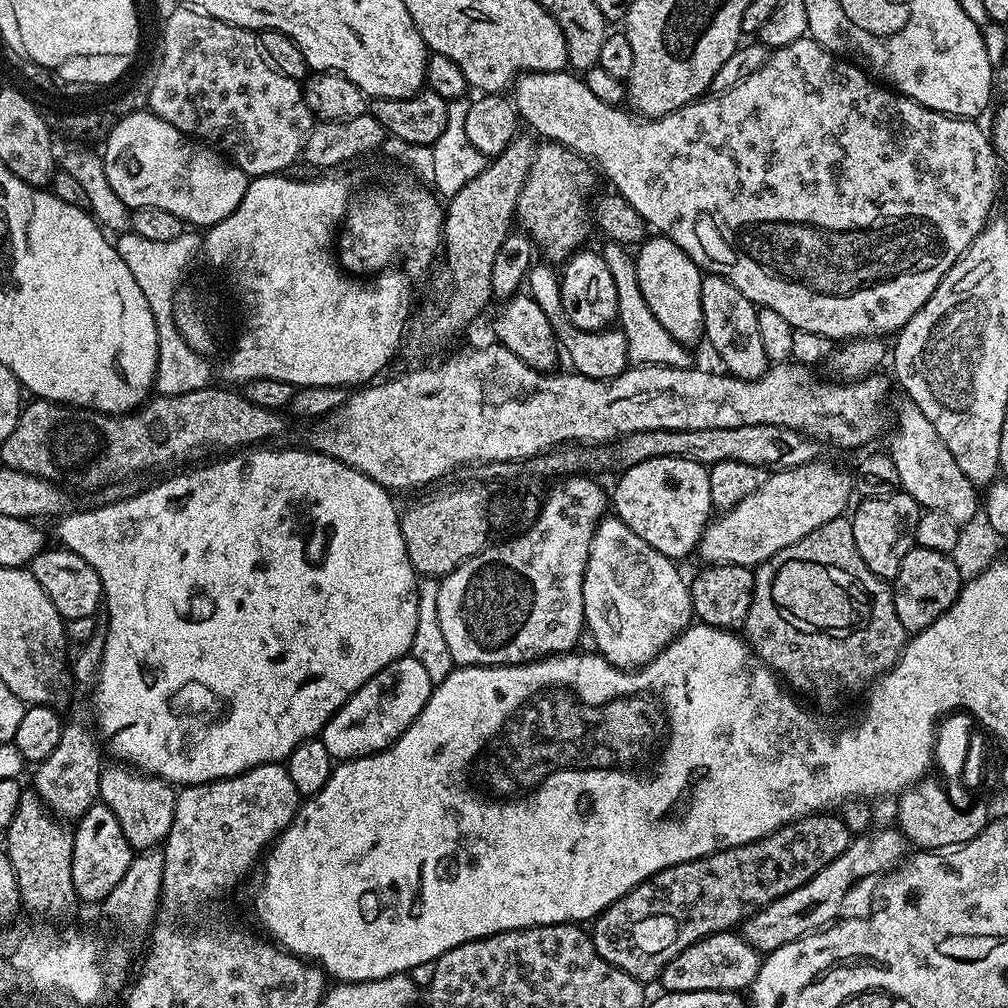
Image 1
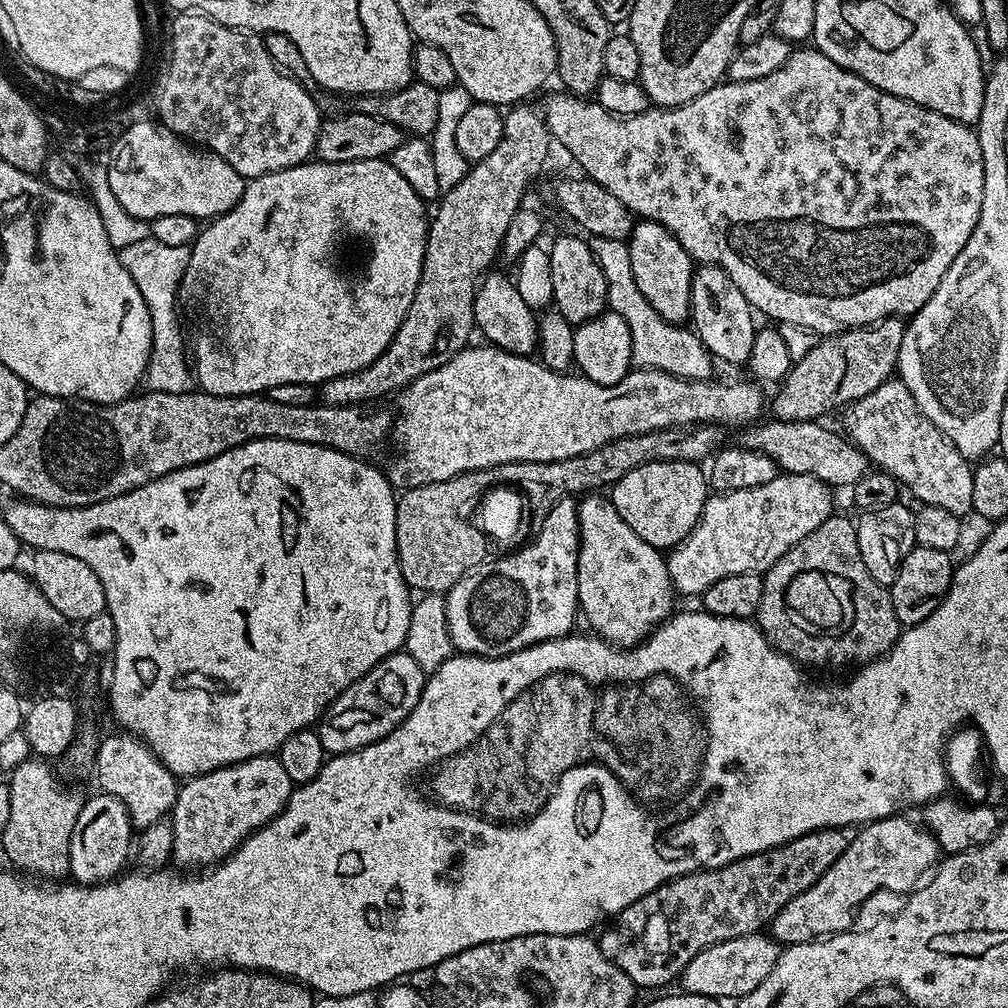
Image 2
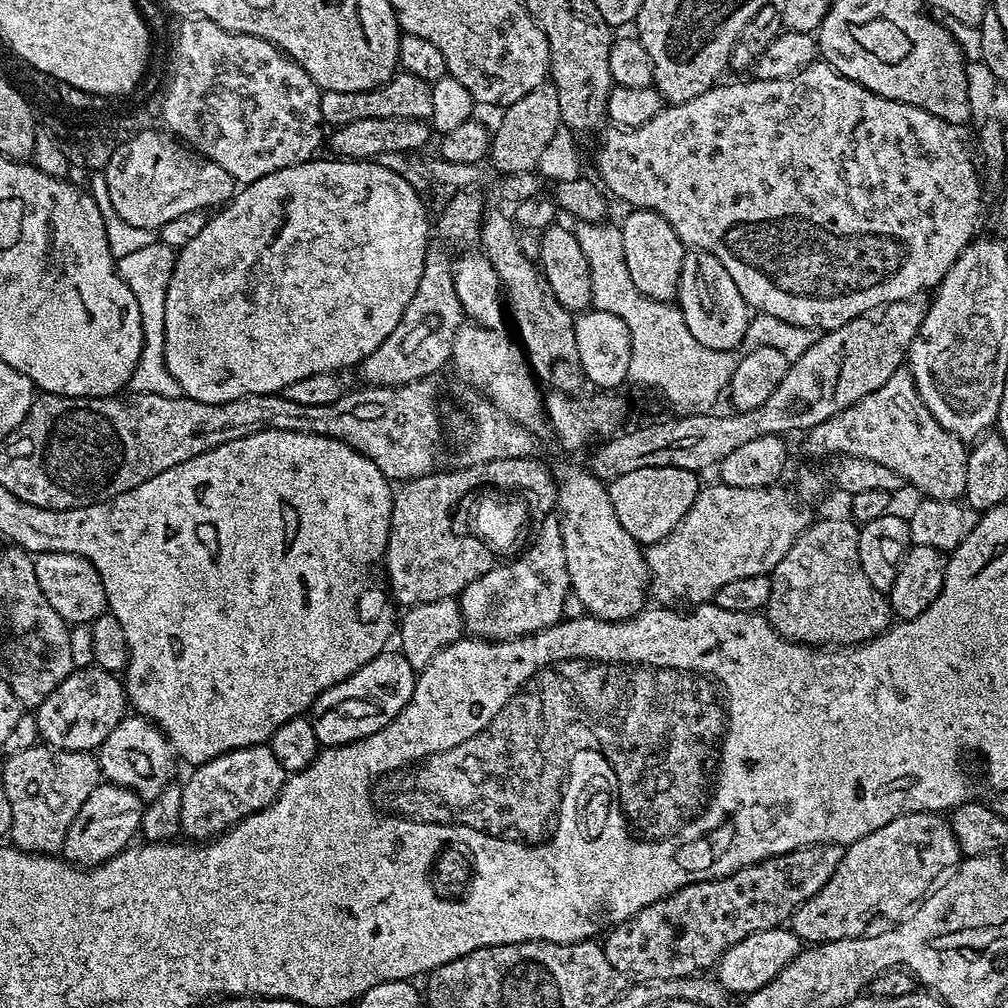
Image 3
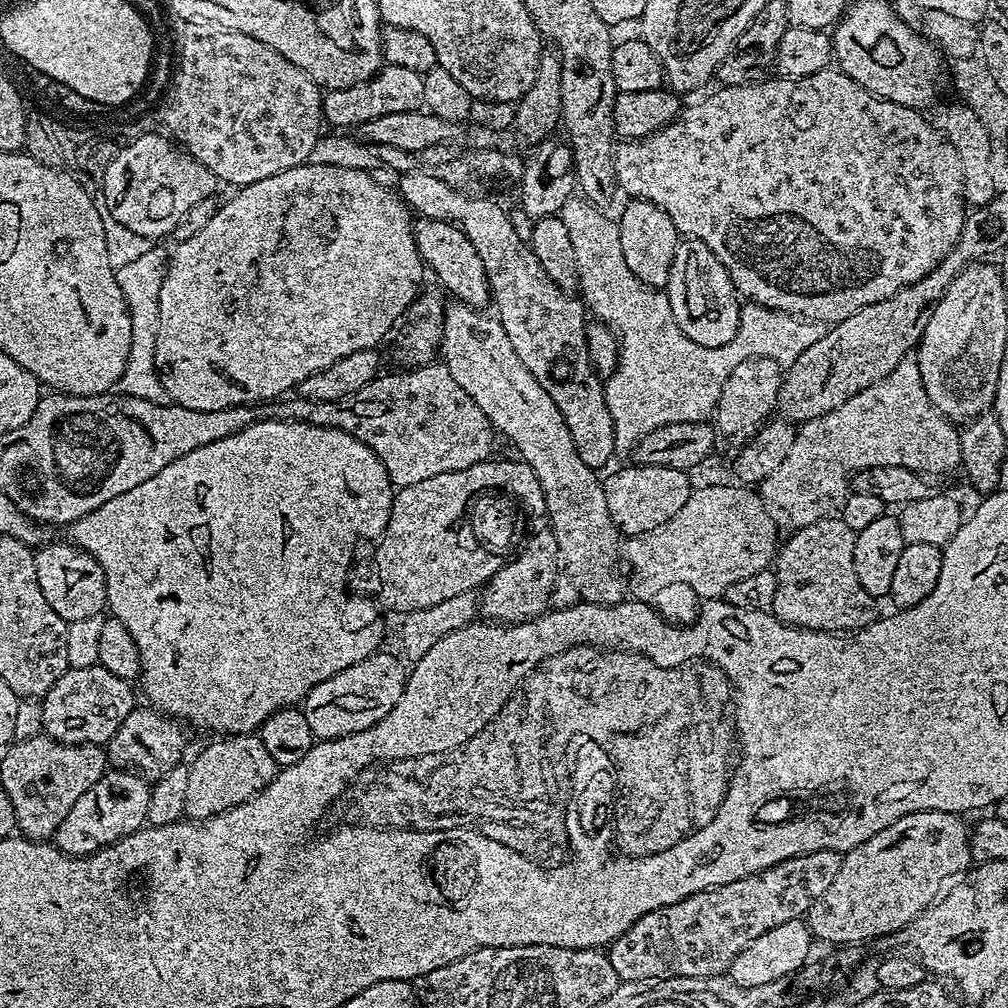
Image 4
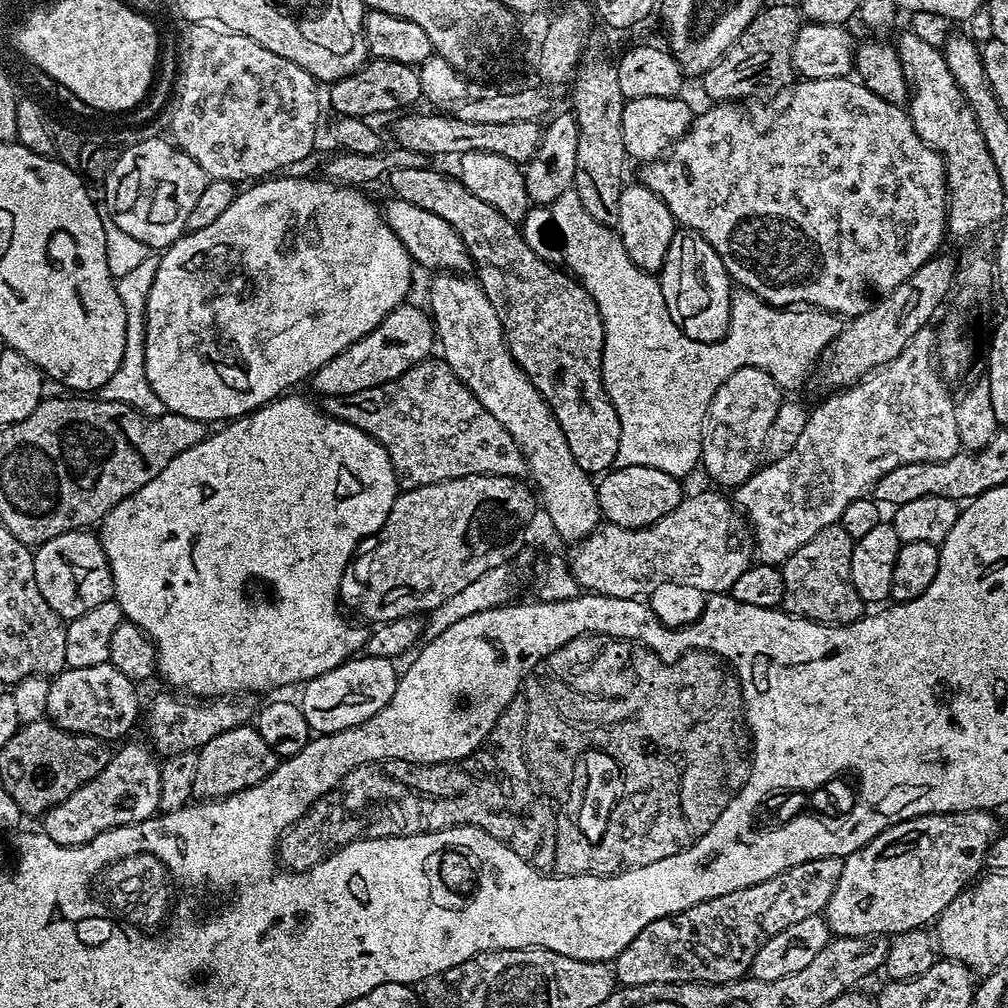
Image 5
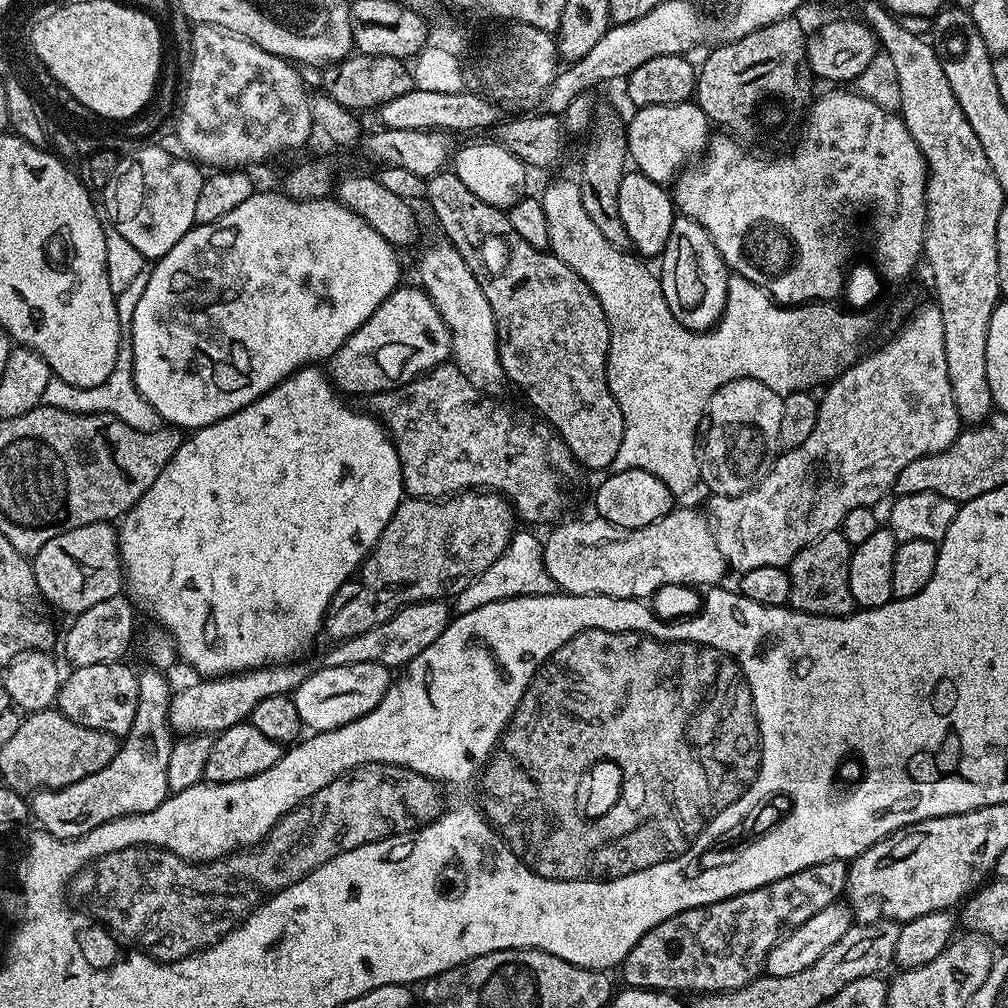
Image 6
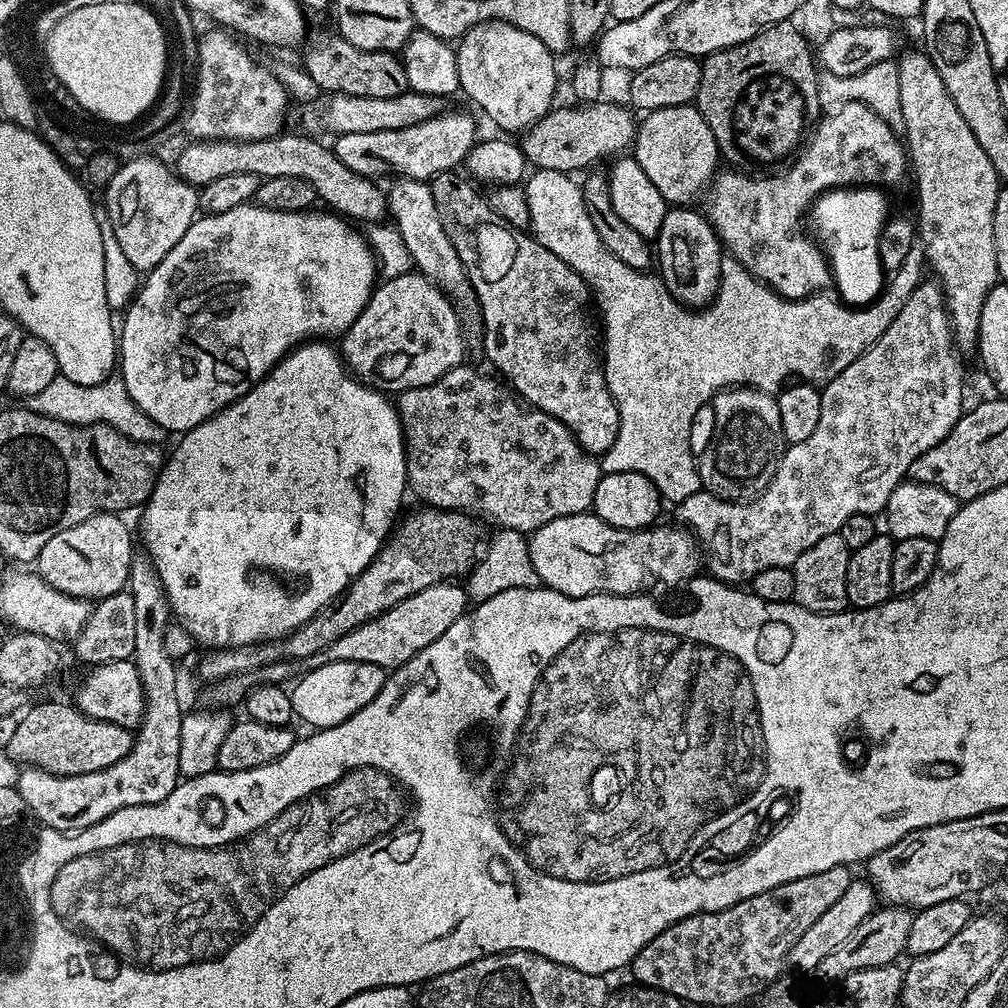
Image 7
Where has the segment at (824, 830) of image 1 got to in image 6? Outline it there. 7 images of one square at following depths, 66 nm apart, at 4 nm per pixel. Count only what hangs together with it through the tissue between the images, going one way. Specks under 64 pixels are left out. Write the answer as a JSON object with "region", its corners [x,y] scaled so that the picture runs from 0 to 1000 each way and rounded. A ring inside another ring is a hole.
{"region":[[[840,853],[812,855],[812,859],[800,859],[800,863],[792,863],[792,867],[784,867],[780,871],[772,871],[772,875],[752,879],[752,883],[740,883],[740,887],[686,901],[661,911],[661,915],[637,927],[629,942],[621,946],[617,957],[618,975],[624,980],[645,980],[668,986],[723,984],[740,978],[758,964],[760,950],[775,931],[783,929],[789,921],[796,919],[796,915],[804,915],[808,907],[819,903],[819,899],[830,896],[838,888],[841,859]]]}

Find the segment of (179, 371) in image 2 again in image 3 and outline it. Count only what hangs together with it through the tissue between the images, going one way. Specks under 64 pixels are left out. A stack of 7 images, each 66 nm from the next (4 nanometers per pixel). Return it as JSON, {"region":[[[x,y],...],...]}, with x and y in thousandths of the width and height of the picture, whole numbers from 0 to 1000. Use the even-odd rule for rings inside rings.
{"region":[[[161,241],[144,244],[137,249],[125,252],[125,256],[115,258],[115,268],[121,280],[129,284],[129,292],[133,292],[133,300],[137,304],[137,312],[141,312],[141,351],[137,355],[137,363],[133,363],[133,371],[129,378],[131,389],[141,391],[157,391],[160,395],[177,395],[181,390],[177,379],[173,379],[173,371],[165,363],[165,288],[171,279],[171,269],[175,263],[176,247]]]}

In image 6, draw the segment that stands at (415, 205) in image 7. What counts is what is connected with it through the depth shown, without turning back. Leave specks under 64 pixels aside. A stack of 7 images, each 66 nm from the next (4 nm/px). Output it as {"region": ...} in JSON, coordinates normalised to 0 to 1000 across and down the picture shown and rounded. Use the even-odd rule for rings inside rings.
{"region":[[[443,240],[425,246],[417,254],[416,285],[431,300],[435,312],[438,312],[438,319],[448,332],[448,352],[454,367],[470,379],[475,389],[492,391],[496,380],[501,380],[502,374],[498,367],[498,359],[492,346],[492,320],[490,310],[486,308],[486,300],[482,300],[482,292],[478,292],[478,284],[474,284],[474,276],[462,264],[458,252]]]}

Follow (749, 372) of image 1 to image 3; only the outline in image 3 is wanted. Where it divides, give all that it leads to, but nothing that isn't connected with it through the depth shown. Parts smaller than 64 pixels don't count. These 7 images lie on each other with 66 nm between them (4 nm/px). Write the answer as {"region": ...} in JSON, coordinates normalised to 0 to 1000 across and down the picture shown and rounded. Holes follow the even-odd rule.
{"region":[[[693,248],[680,249],[671,298],[681,319],[681,327],[685,327],[685,331],[688,331],[696,343],[713,349],[724,349],[737,342],[744,307],[736,292],[732,292],[728,276],[724,276],[720,264],[716,264],[708,252]]]}

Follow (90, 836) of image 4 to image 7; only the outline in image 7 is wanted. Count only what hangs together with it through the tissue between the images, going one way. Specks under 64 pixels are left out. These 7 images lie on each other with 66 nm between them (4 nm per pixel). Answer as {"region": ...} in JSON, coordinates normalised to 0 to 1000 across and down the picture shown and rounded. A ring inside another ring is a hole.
{"region":[[[132,551],[125,583],[133,593],[133,645],[130,654],[143,682],[144,699],[149,700],[134,727],[129,748],[113,756],[113,760],[105,760],[105,764],[89,768],[55,770],[28,760],[14,774],[14,780],[24,793],[25,803],[29,807],[33,806],[36,809],[33,811],[39,816],[59,825],[80,825],[122,802],[161,796],[161,792],[168,790],[180,773],[177,764],[177,732],[183,710],[179,706],[179,690],[175,688],[176,660],[167,650],[162,637],[165,623],[172,614],[171,602],[167,599],[161,573],[157,573],[157,565],[146,551]]]}

